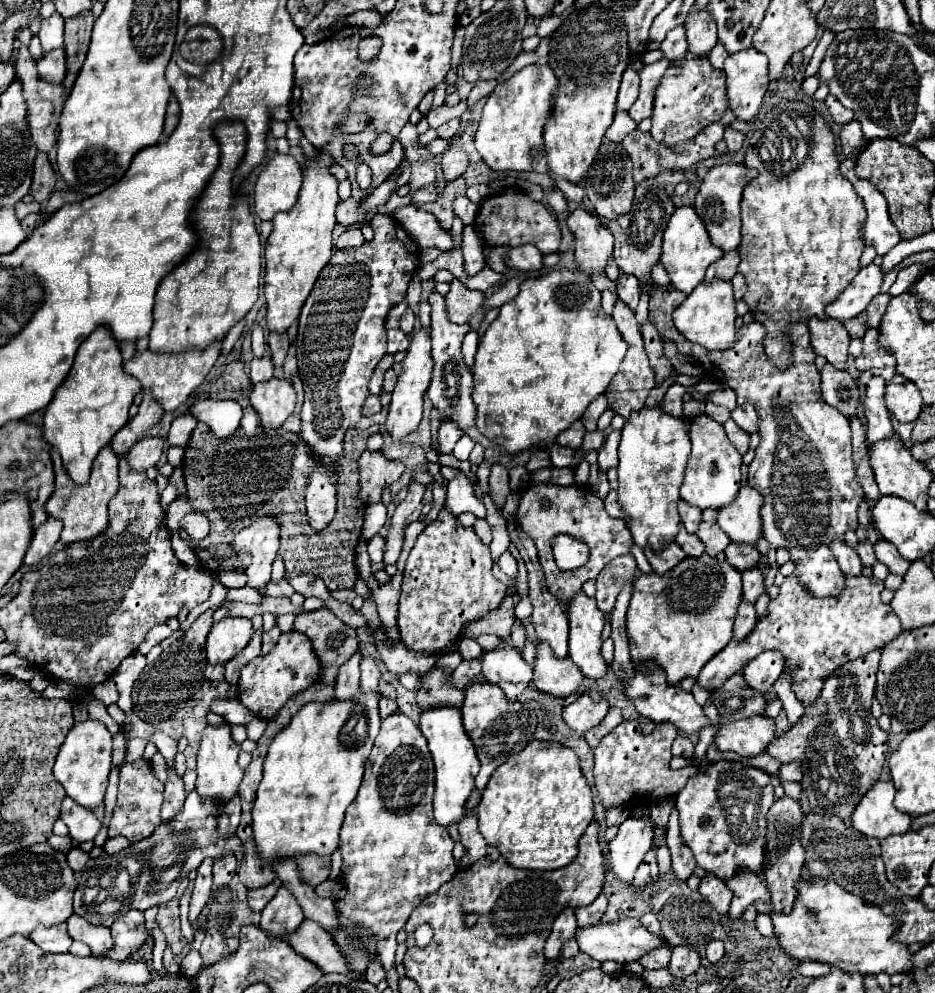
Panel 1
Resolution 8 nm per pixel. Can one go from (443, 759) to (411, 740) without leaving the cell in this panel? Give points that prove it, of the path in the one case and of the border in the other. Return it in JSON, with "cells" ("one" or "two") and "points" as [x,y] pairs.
{"cells":"two","points":[[419,725],[422,734],[426,737],[428,743],[428,750],[430,751],[435,766],[433,817],[439,825],[446,827]]}

